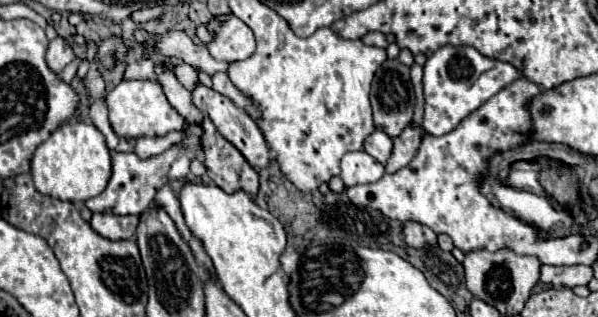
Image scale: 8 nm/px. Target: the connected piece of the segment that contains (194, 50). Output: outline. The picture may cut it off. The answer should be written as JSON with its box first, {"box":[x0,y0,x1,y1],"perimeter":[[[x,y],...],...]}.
{"box":[135,29,227,75],"perimeter":[[[135,29],[135,41],[151,53],[163,53],[165,57],[177,57],[183,63],[205,71],[207,75],[227,71],[227,61],[217,61],[209,55],[205,45],[195,45],[183,31],[167,31],[161,35],[149,33],[145,29]]]}

